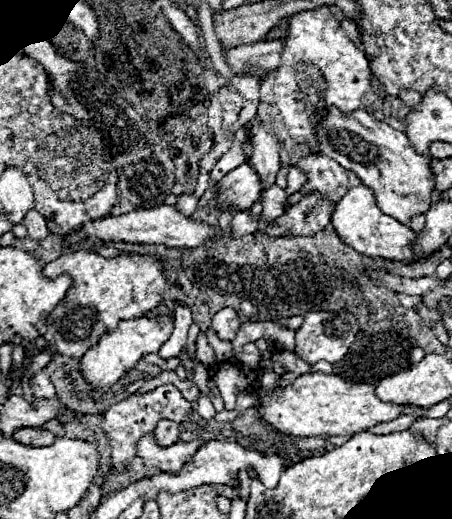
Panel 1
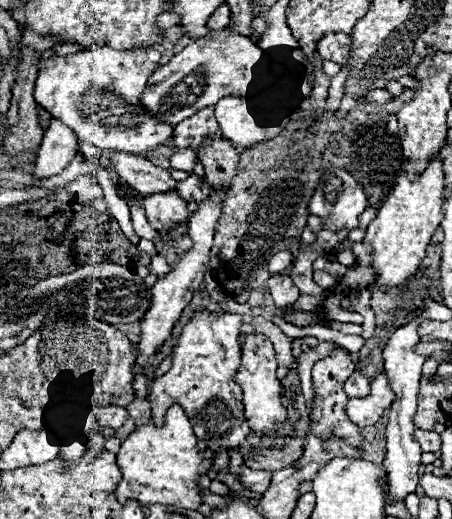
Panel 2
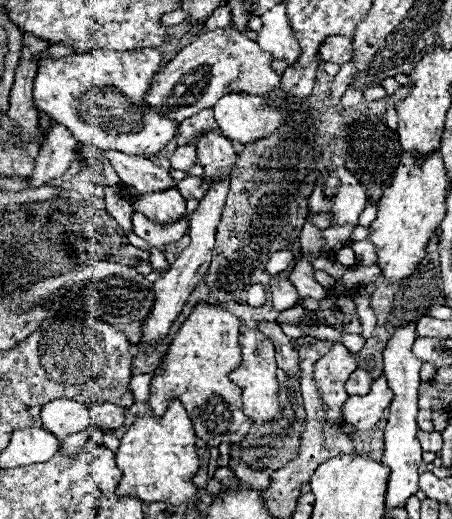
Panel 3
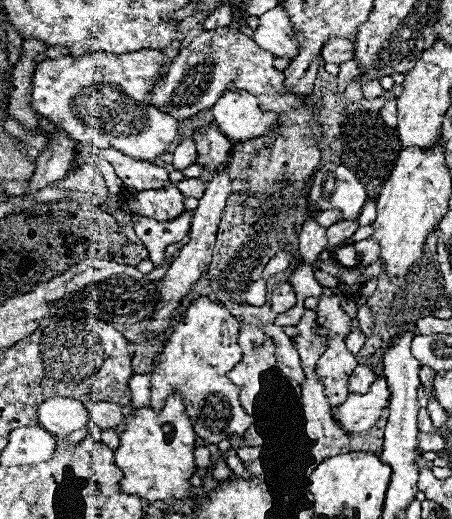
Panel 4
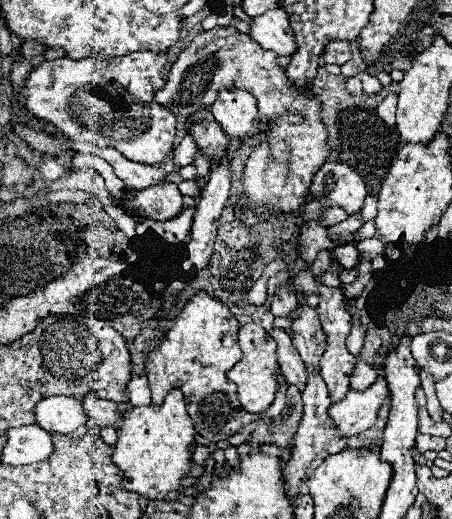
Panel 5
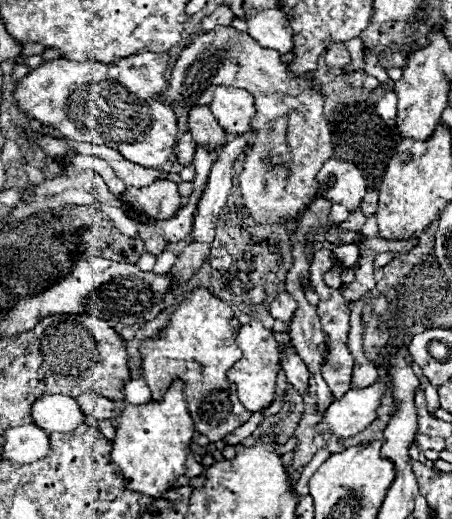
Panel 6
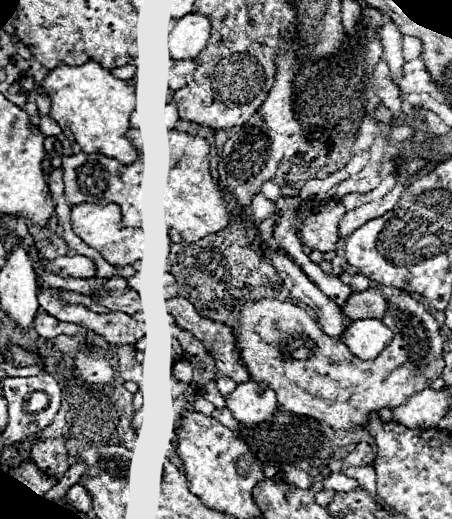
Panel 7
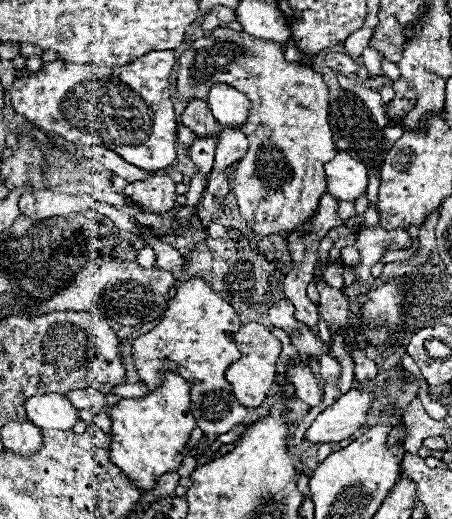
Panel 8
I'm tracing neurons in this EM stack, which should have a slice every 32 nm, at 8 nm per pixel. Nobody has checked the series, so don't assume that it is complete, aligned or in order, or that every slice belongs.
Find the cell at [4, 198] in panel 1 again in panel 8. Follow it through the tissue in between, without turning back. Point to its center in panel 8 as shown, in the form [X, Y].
[51, 412]

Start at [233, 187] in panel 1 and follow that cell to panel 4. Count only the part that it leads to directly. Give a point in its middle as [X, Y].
[164, 205]

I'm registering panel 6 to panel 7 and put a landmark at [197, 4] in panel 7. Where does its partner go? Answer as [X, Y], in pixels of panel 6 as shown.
[21, 420]

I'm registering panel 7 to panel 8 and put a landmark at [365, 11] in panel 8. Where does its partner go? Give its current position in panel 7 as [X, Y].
[391, 502]

